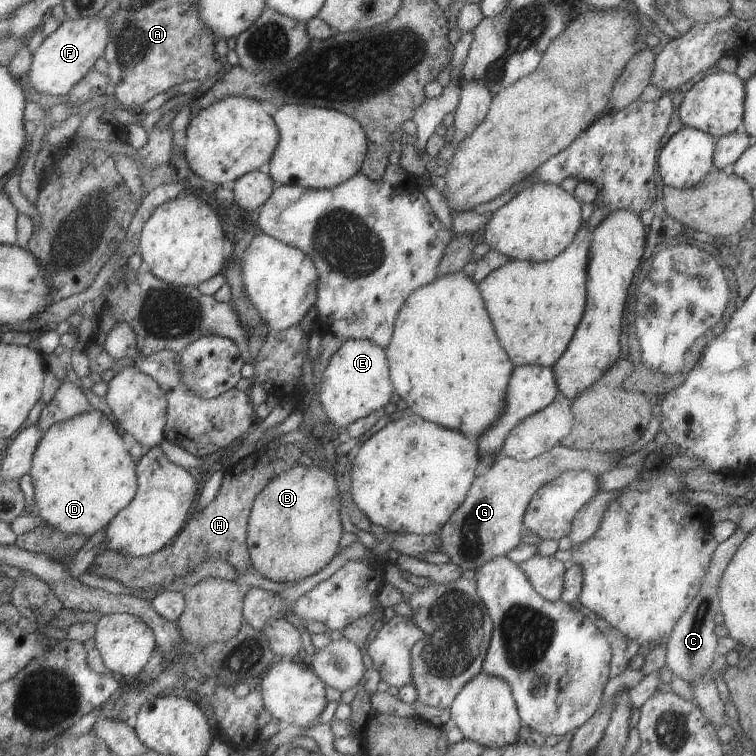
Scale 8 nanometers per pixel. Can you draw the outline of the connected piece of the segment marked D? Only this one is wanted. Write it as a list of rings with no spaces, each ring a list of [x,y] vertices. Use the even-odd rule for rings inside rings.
[[[97,409],[81,412],[63,422],[55,422],[41,432],[28,474],[34,488],[34,509],[43,523],[65,534],[91,536],[133,500],[136,491],[136,462],[128,450],[128,440],[119,435],[106,415]]]

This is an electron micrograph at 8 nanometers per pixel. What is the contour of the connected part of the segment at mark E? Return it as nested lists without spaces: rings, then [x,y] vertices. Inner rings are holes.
[[[348,339],[329,358],[321,374],[317,398],[328,422],[336,428],[381,411],[392,393],[385,350],[371,340]]]

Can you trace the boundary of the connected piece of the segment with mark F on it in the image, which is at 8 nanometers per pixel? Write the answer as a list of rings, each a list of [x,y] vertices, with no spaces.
[[[98,14],[87,18],[65,19],[57,29],[49,34],[33,52],[31,66],[27,70],[27,84],[40,95],[51,99],[67,94],[69,89],[93,69],[95,60],[103,56],[109,42],[109,18]]]

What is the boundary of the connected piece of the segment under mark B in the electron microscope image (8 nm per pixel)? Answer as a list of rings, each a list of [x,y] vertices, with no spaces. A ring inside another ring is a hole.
[[[295,464],[269,479],[251,503],[246,543],[251,565],[263,578],[287,584],[303,580],[327,566],[339,550],[339,489],[329,469]]]

